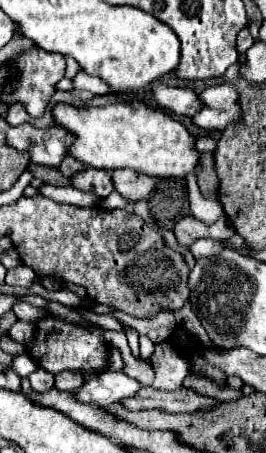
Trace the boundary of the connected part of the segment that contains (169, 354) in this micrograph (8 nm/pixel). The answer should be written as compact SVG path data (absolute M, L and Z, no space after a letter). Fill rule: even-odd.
M159 343L155 347L155 353L151 355L151 365L155 371L155 381L151 387L155 389L175 391L183 385L183 379L187 377L185 359L167 343Z

